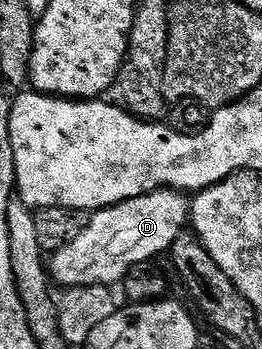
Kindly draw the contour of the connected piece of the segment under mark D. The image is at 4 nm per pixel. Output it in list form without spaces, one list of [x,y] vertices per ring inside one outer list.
[[[152,191],[113,207],[102,207],[88,216],[83,233],[63,249],[59,249],[51,259],[51,279],[54,284],[62,283],[62,288],[91,287],[120,284],[131,268],[140,263],[156,260],[156,255],[164,256],[170,245],[186,230],[191,219],[191,203],[180,191]]]

